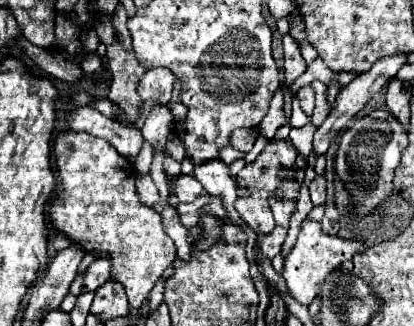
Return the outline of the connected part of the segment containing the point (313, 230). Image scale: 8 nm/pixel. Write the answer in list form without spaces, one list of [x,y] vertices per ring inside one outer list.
[[[306,219],[302,223],[294,249],[290,251],[290,255],[284,257],[282,277],[286,281],[286,289],[288,289],[290,297],[294,297],[300,305],[310,305],[318,297],[320,285],[326,281],[326,277],[334,269],[338,269],[342,261],[350,261],[350,257],[354,257],[354,253],[364,251],[364,249],[366,247],[360,241],[348,241],[348,239],[340,239],[336,235],[326,235],[320,229],[320,223]]]

